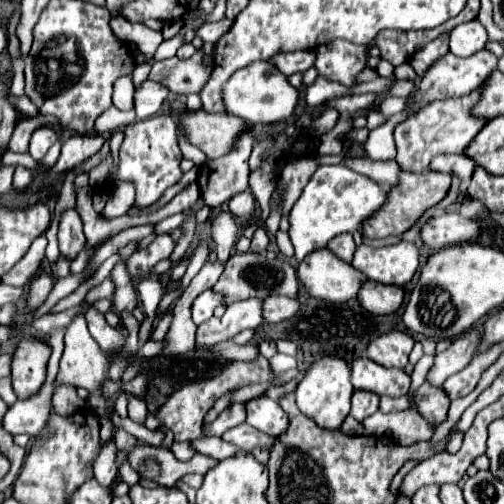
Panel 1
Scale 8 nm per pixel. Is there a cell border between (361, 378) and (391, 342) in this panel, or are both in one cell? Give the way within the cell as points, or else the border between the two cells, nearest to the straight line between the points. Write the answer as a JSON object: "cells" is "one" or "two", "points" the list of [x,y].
{"cells":"two","points":[[365,356],[368,356],[368,359],[375,361],[376,363],[378,363],[378,365],[382,365],[382,367],[398,368],[404,370]]}

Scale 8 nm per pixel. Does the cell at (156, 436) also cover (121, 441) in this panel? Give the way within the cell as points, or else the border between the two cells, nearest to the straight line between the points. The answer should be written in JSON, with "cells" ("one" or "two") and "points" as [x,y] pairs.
{"cells":"two","points":[[113,426],[122,426],[128,433],[130,433],[130,435],[133,435],[133,438],[136,438],[138,441],[142,441],[143,444]]}

